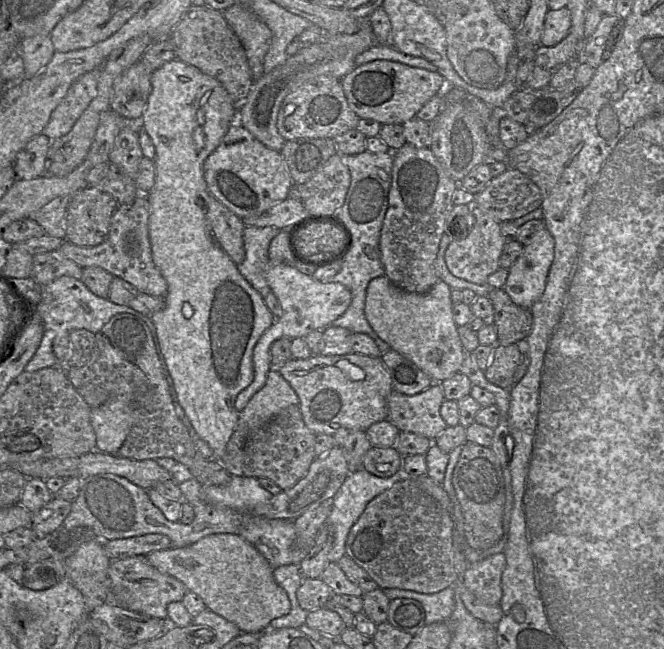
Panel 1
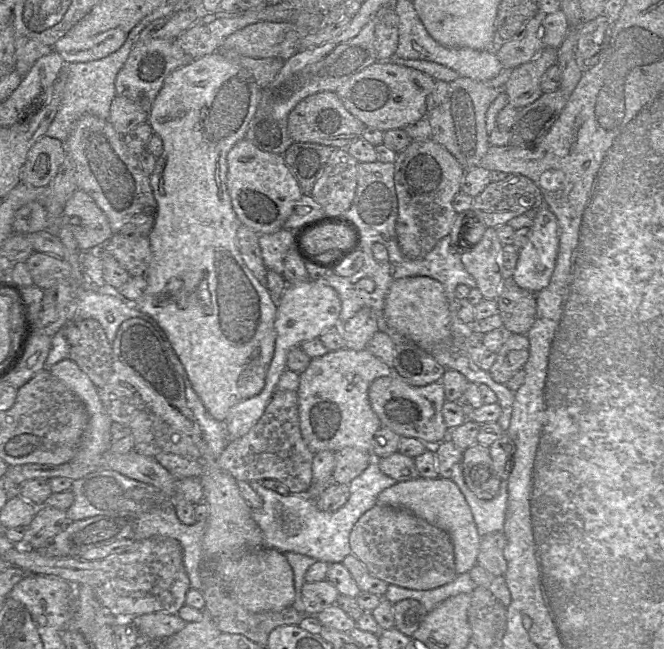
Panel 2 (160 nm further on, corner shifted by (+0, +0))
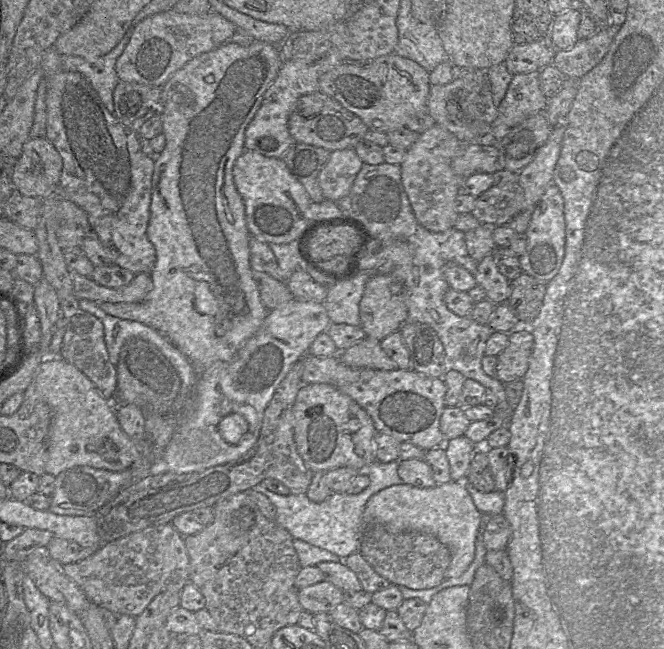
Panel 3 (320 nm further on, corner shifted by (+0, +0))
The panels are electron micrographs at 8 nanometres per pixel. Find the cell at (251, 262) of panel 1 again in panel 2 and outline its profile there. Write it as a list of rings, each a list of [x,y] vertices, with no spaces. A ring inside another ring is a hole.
[[[280,229],[270,234],[258,236],[264,264],[267,270],[273,270],[278,274],[284,271],[284,258],[290,249],[296,252],[296,229]]]

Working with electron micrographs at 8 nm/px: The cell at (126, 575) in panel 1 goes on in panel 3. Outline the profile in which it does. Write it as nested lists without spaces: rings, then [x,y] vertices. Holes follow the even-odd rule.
[[[172,523],[150,526],[101,547],[85,560],[60,564],[60,569],[76,582],[90,602],[104,611],[136,618],[162,591],[181,591],[189,582],[189,555],[184,536]]]

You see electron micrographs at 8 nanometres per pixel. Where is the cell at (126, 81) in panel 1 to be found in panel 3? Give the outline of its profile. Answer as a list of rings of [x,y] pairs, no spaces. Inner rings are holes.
[[[170,9],[154,14],[135,27],[116,62],[116,74],[120,81],[161,87],[175,71],[194,57],[230,41],[237,29],[235,24],[215,12],[191,15]]]

